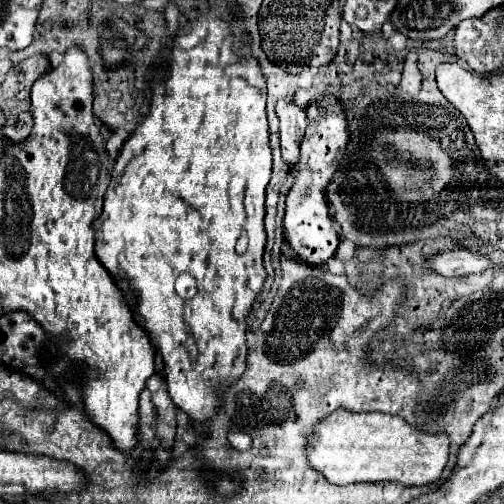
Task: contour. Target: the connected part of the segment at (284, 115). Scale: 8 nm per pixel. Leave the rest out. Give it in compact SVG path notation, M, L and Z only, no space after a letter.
M277 101L277 117L281 123L281 155L293 167L299 161L299 143L307 129L307 115L293 101Z

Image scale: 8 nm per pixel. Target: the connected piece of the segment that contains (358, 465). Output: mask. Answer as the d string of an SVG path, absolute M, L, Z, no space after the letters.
M335 411L329 419L323 419L315 425L313 433L307 439L307 457L309 463L323 473L335 485L349 483L381 483L381 481L401 481L403 485L427 485L441 477L441 471L449 457L449 437L445 433L429 435L411 425L401 417L387 413L351 413Z

